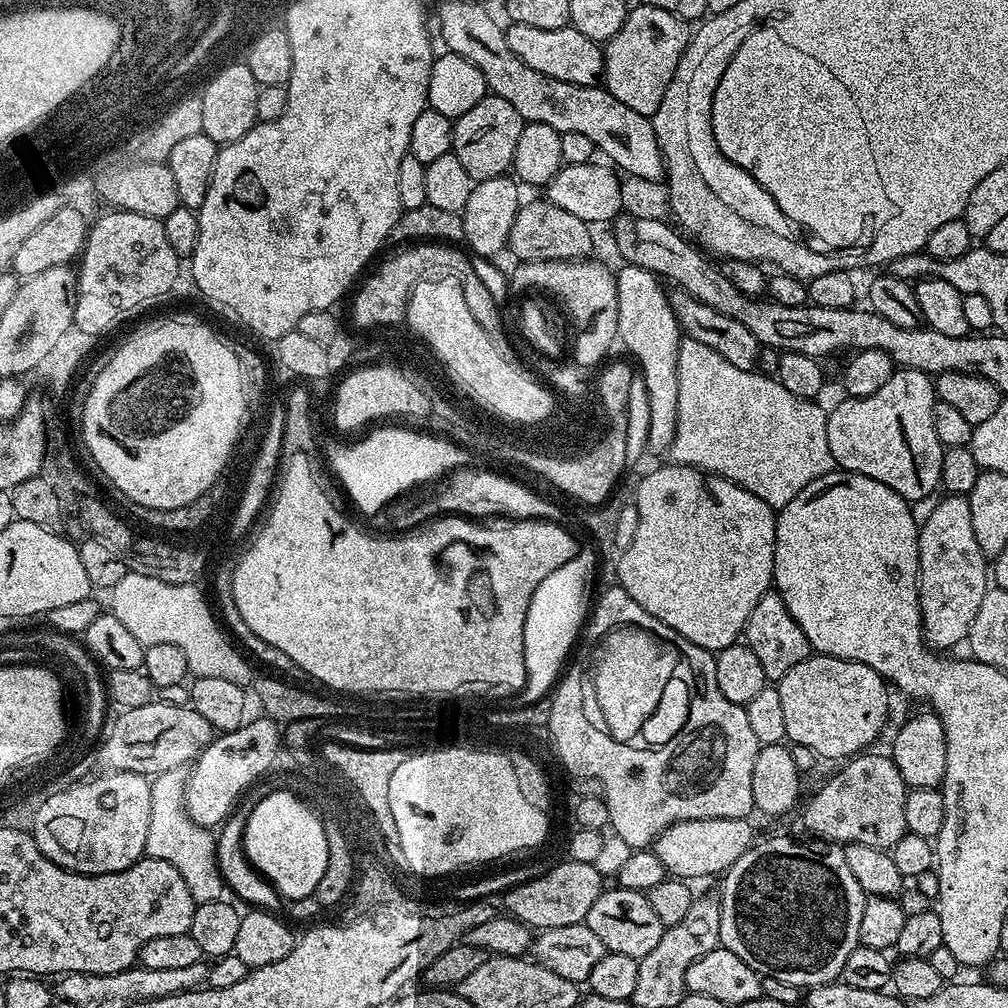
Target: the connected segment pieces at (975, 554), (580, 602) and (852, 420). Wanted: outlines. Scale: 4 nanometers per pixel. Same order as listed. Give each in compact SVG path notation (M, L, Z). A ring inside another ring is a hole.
M945 495L938 499L937 506L931 513L924 525L919 527L920 537L918 538L918 562L920 563L920 625L924 631L924 643L933 650L952 650L955 644L963 645L968 638L968 631L974 622L974 614L978 614L978 606L982 606L982 598L988 593L990 587L990 564L986 559L983 550L978 546L978 538L974 538L974 525L970 519L970 502L967 496Z
M577 551L576 556L570 558L570 562L566 562L566 566L558 566L554 574L542 578L538 590L532 595L524 627L524 657L528 671L528 681L524 683L522 689L524 695L522 700L525 705L532 705L536 701L545 699L553 691L585 627L586 617L590 612L588 587L592 582L594 584L594 577L598 572L598 556L595 551L592 552Z
M913 368L893 371L886 386L882 386L882 390L874 390L874 394L844 398L836 409L828 412L826 442L830 442L833 465L845 472L857 472L866 478L874 478L874 482L890 486L890 490L894 490L902 499L909 502L931 497L936 492L935 488L941 487L940 471L946 451L940 443L938 434L934 434L936 403L938 401L933 377Z

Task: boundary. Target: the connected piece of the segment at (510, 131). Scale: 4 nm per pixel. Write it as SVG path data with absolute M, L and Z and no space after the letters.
M489 94L478 106L466 110L452 125L452 151L462 162L466 174L474 182L498 178L511 169L514 146L518 146L518 134L522 134L525 120L506 102L505 98Z

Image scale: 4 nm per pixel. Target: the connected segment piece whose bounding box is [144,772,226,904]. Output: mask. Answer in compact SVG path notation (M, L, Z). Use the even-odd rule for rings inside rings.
M161 772L151 781L150 830L146 833L144 856L170 862L170 866L182 874L182 882L186 882L197 904L222 900L226 896L226 885L216 857L216 836L188 816L184 809L184 781L185 777L176 772Z

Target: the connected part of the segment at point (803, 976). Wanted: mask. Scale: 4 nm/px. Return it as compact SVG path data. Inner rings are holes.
M772 836L769 840L762 841L763 839L761 839L759 842L753 843L752 848L746 850L746 854L742 854L742 858L738 858L738 862L734 862L734 866L730 866L728 871L723 873L724 893L719 893L718 896L721 945L726 950L730 950L730 954L738 954L738 958L742 958L742 962L746 962L746 966L750 966L750 970L754 970L760 977L776 978L779 982L789 983L801 990L841 979L846 966L846 958L850 958L852 951L860 944L858 926L862 926L862 910L866 899L862 886L858 886L854 874L850 874L850 870L846 866L846 854L843 847L839 843L829 843L819 838L808 839L810 840L795 840L792 836Z

